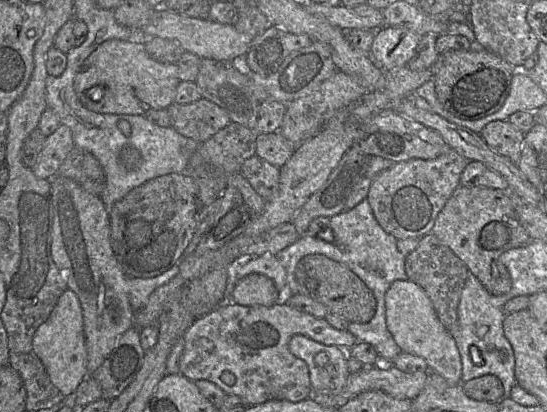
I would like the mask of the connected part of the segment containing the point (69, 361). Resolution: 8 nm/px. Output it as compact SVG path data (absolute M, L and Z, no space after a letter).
M67 289L59 297L49 318L36 330L32 346L43 363L51 382L64 395L76 392L81 381L87 376L87 349L83 326L83 312L77 295Z

